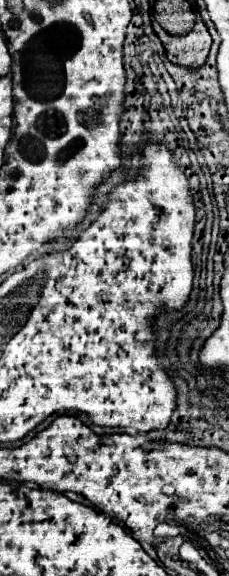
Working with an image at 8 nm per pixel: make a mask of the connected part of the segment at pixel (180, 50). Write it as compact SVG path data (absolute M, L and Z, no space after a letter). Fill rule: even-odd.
M152 22L154 32L158 34L160 42L166 48L166 56L172 64L184 66L184 68L198 68L204 66L210 46L212 46L212 36L204 22L196 22L194 30L184 36L170 36L160 28L158 22Z

